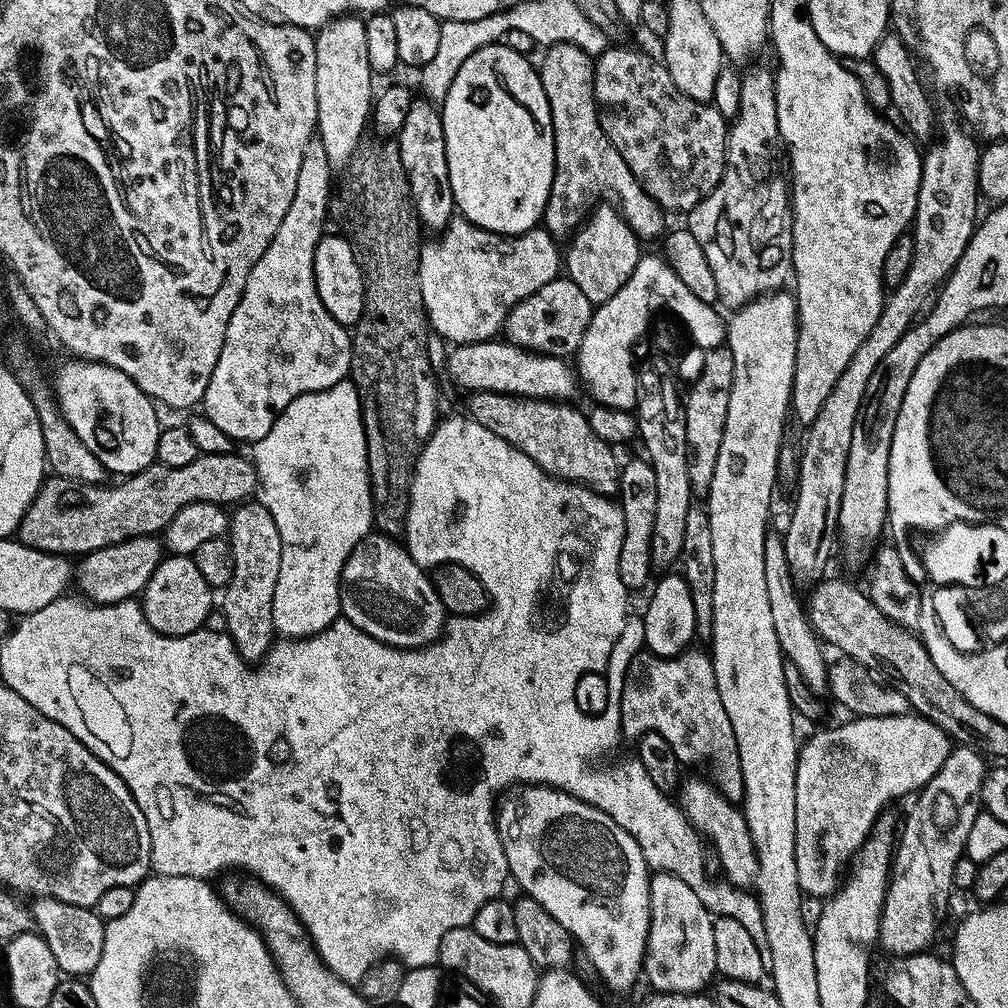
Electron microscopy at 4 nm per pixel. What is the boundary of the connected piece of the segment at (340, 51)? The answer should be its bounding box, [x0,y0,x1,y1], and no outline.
[314,14,374,170]

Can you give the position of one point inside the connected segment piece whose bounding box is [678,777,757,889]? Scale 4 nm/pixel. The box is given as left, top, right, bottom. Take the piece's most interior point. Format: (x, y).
(712, 813)

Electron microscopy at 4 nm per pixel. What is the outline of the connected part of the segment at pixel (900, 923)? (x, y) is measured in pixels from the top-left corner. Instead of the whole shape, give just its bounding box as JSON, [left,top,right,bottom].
[879,744,988,958]

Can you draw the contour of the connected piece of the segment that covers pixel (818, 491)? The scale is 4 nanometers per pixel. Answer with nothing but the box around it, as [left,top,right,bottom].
[782,110,980,586]

